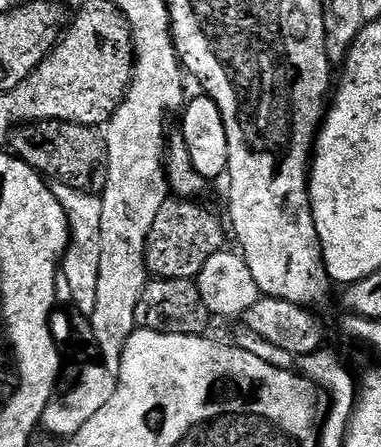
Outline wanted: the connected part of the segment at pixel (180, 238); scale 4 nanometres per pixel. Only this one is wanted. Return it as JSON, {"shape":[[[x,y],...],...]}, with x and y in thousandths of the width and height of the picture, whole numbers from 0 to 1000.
{"shape":[[[441,441],[423,468],[415,470],[412,485],[402,492],[399,510],[391,512],[388,535],[386,535],[386,555],[378,562],[378,579],[386,586],[388,609],[404,622],[412,624],[512,624],[520,617],[522,604],[528,602],[528,593],[538,593],[538,584],[549,584],[549,575],[559,575],[559,566],[570,566],[572,562],[588,559],[591,544],[585,544],[585,508],[591,517],[591,499],[585,499],[575,490],[562,490],[559,483],[551,481],[549,474],[541,472],[533,463],[509,463],[512,454],[501,450],[483,450],[472,443],[462,441]]]}

